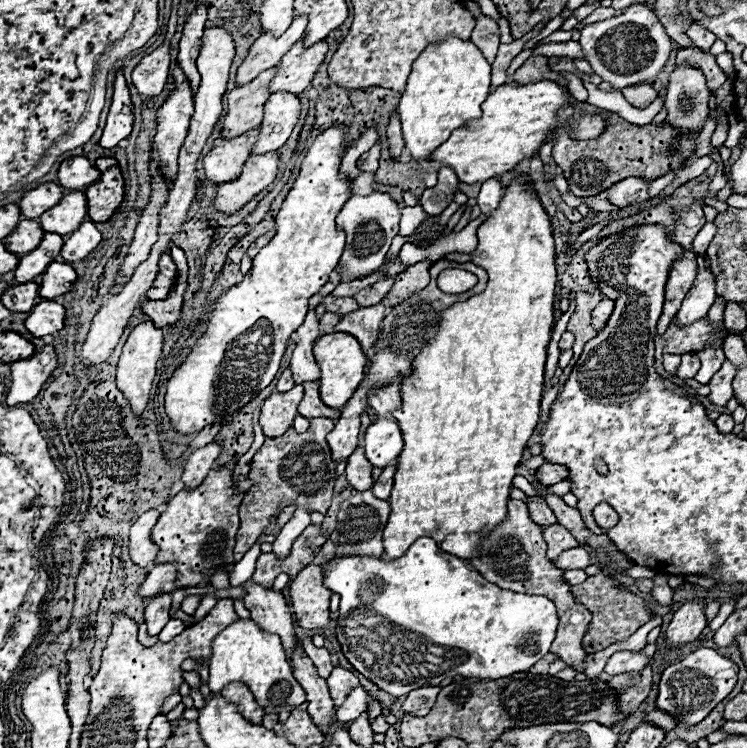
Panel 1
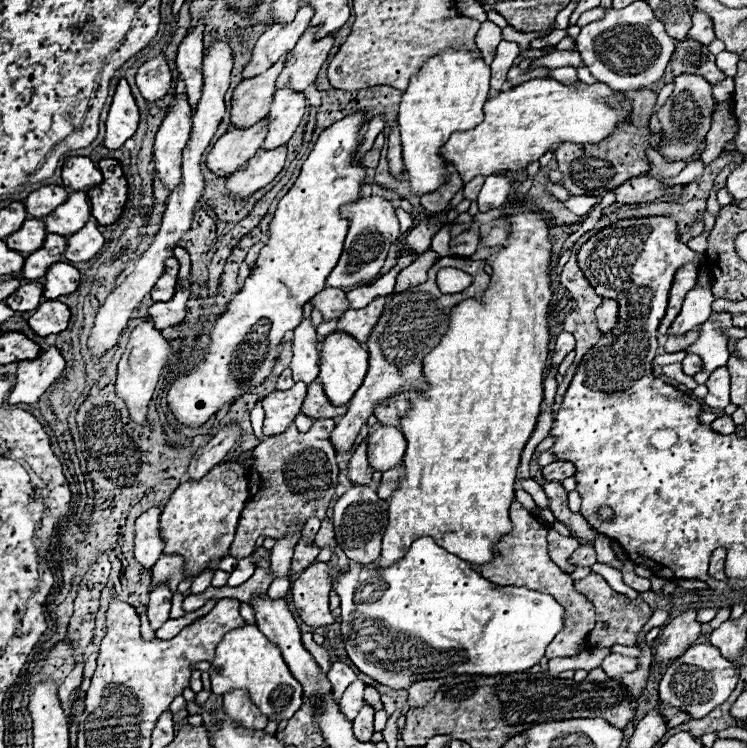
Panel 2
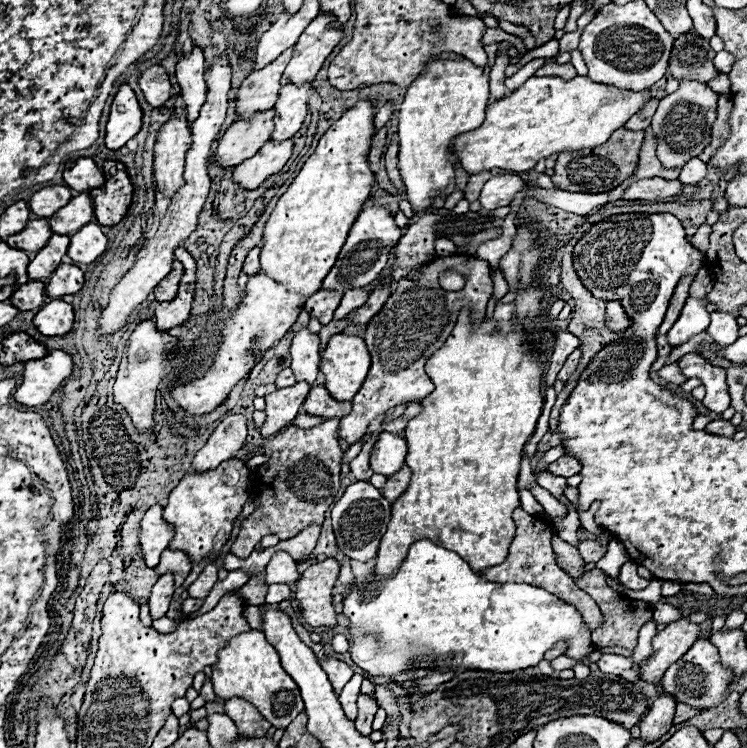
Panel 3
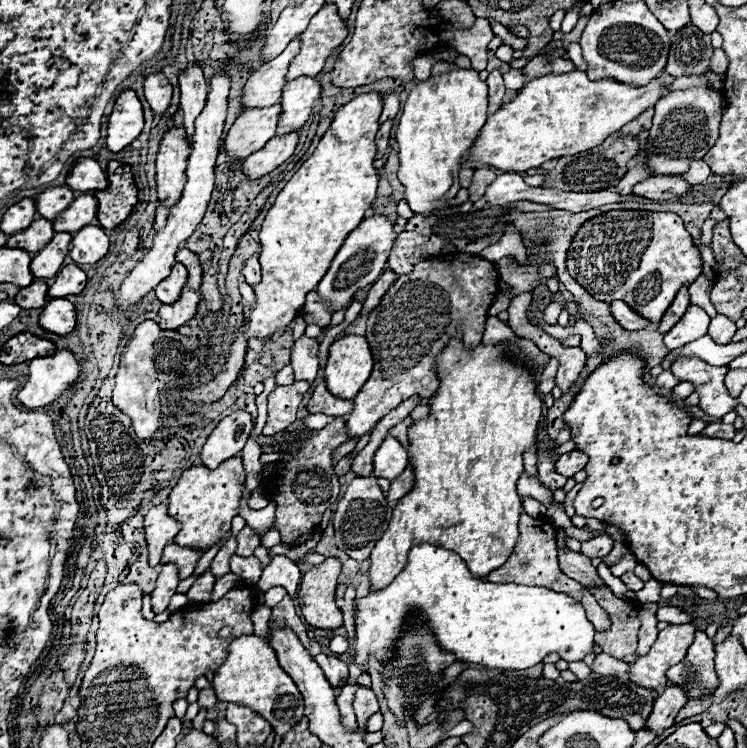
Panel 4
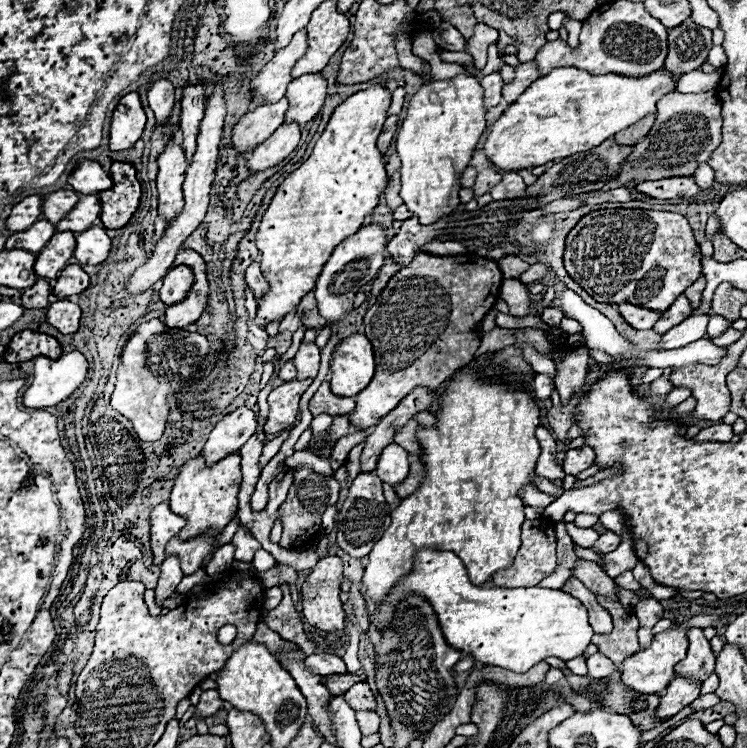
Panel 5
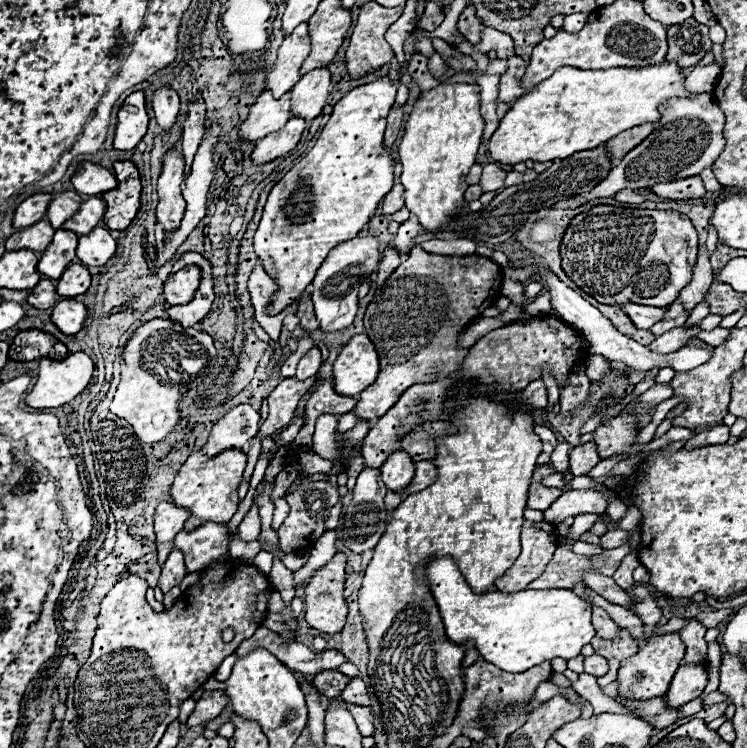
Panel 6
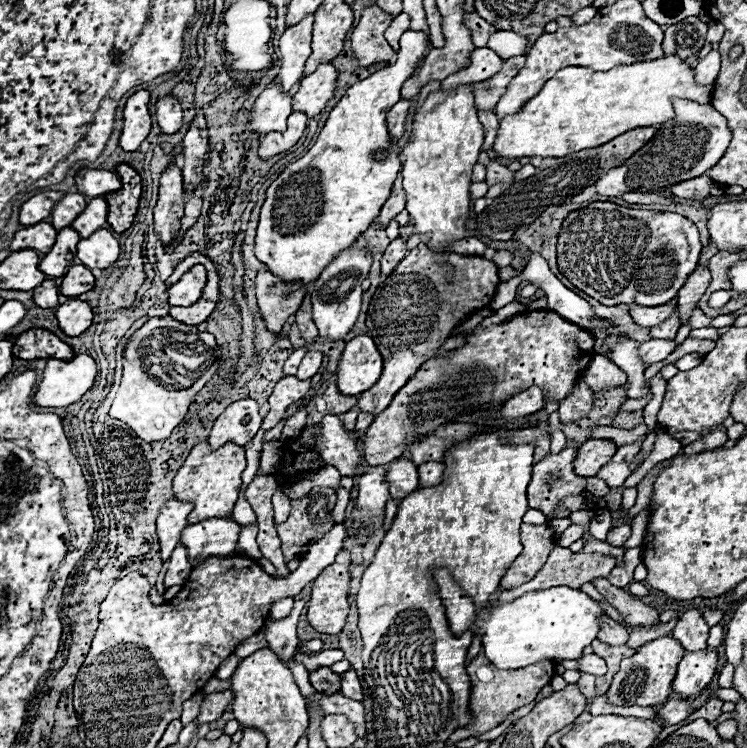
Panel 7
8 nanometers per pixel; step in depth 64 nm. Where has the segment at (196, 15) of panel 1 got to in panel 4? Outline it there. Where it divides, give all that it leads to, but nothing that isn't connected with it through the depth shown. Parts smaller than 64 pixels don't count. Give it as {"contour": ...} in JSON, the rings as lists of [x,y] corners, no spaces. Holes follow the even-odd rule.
{"contour":[[[196,64],[192,68],[186,68],[180,74],[180,90],[182,90],[182,98],[180,98],[180,108],[182,108],[182,116],[184,116],[184,130],[186,130],[186,138],[192,144],[192,136],[194,136],[194,122],[200,116],[204,104],[206,104],[206,80],[202,74],[202,68]]]}

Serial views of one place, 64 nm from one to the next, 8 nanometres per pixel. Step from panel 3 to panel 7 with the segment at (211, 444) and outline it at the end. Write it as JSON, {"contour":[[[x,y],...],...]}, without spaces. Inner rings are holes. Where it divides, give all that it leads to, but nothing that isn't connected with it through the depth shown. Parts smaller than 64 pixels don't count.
{"contour":[[[252,398],[232,402],[214,420],[212,432],[208,436],[208,442],[212,444],[212,448],[220,448],[220,444],[226,444],[228,440],[232,440],[240,446],[250,442],[262,426],[262,416],[258,410],[260,410],[260,406]]]}

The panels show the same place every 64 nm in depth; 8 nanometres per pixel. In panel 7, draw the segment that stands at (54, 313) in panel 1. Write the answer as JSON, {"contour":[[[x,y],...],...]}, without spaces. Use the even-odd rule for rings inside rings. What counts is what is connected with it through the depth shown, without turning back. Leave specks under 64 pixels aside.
{"contour":[[[70,298],[70,300],[66,300],[64,304],[58,306],[56,318],[58,318],[60,328],[68,336],[80,336],[82,332],[86,332],[90,328],[94,312],[92,312],[92,308],[90,308],[88,302]]]}

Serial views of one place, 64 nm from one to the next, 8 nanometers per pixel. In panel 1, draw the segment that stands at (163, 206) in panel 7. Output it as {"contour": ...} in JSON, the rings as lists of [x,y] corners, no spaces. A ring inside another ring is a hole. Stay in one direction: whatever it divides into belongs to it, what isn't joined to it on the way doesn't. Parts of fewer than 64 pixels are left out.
{"contour":[[[188,80],[176,86],[162,108],[158,108],[158,132],[154,136],[154,146],[158,168],[168,182],[174,182],[178,176],[178,152],[186,140],[192,112],[194,102]]]}

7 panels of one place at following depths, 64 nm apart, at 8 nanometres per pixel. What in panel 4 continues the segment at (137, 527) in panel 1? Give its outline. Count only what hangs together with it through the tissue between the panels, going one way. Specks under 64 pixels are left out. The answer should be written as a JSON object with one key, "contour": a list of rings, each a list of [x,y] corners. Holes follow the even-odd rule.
{"contour":[[[158,504],[146,514],[144,528],[146,528],[148,550],[150,550],[150,566],[158,566],[164,546],[174,540],[174,536],[180,532],[182,524],[168,514],[166,504]]]}

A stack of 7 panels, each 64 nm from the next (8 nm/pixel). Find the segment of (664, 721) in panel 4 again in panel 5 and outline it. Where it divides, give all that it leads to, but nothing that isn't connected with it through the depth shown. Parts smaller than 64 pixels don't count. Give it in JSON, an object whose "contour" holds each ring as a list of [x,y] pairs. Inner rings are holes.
{"contour":[[[674,676],[674,680],[666,688],[666,694],[660,700],[656,716],[662,720],[672,718],[676,712],[680,712],[684,706],[692,704],[700,696],[700,688],[702,684],[696,678]]]}

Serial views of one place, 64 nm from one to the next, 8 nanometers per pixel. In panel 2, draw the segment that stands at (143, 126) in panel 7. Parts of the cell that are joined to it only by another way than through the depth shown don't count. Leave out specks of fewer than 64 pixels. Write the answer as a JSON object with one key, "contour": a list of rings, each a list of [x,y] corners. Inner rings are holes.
{"contour":[[[120,80],[110,106],[108,120],[106,120],[104,146],[110,150],[118,150],[128,138],[134,136],[138,122],[140,122],[140,112],[138,112],[136,100],[126,80]]]}

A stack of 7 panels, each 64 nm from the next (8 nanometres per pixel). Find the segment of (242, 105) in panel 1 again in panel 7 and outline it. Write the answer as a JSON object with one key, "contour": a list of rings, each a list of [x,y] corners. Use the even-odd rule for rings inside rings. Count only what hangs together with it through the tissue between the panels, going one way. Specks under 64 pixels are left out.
{"contour":[[[308,14],[298,24],[286,28],[280,38],[282,66],[276,76],[276,82],[280,82],[284,90],[290,90],[304,72],[304,64],[310,56],[312,24],[314,24],[314,14]]]}

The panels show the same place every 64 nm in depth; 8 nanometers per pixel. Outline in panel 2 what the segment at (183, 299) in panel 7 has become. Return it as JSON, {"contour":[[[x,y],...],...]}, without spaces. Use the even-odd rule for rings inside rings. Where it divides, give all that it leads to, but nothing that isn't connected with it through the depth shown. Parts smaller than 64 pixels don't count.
{"contour":[[[176,258],[168,260],[164,276],[156,282],[156,286],[150,292],[154,302],[164,302],[164,300],[170,300],[174,296],[174,292],[176,292],[176,280],[178,280],[178,268],[180,266],[178,266]]]}

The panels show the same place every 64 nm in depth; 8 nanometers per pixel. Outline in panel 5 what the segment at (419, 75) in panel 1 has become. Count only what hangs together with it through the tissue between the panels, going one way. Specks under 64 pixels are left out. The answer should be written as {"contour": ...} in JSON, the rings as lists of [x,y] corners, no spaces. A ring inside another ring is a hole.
{"contour":[[[458,74],[450,80],[424,84],[412,96],[412,100],[406,108],[406,118],[396,136],[396,150],[402,160],[400,198],[404,200],[408,210],[420,218],[422,224],[434,224],[444,216],[444,208],[450,206],[450,194],[452,194],[454,184],[460,184],[462,172],[470,166],[470,158],[486,128],[486,118],[484,118],[486,108],[484,108],[482,98],[484,98],[484,88],[480,86],[480,82],[474,76]]]}

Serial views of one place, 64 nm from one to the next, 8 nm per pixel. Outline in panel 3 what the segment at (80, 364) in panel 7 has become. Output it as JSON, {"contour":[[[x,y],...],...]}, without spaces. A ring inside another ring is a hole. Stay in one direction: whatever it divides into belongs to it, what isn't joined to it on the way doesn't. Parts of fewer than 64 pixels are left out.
{"contour":[[[52,350],[40,360],[30,360],[24,368],[24,380],[14,392],[14,400],[24,406],[42,406],[70,378],[72,358],[62,350]]]}

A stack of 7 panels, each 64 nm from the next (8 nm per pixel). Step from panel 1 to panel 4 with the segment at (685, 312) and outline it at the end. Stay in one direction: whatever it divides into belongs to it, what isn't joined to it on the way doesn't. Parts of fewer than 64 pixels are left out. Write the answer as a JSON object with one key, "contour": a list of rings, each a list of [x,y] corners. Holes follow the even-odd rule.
{"contour":[[[690,304],[686,314],[680,318],[680,322],[670,332],[664,334],[664,344],[670,350],[676,350],[676,348],[704,336],[708,330],[708,324],[710,324],[710,316],[702,308]]]}

